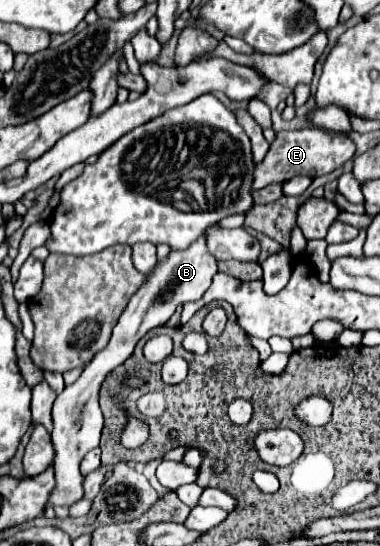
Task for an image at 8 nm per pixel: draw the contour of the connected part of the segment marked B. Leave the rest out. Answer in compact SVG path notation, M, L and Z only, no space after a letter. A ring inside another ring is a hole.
M205 234L193 242L191 248L171 252L165 262L157 262L155 274L147 276L147 282L141 286L141 290L135 292L135 296L129 300L125 312L121 314L117 326L113 328L113 336L109 344L95 354L95 358L85 366L77 382L71 386L65 386L65 390L57 396L53 404L53 448L55 448L55 488L49 494L51 506L71 506L83 498L83 474L79 470L79 464L83 456L99 446L99 436L103 428L103 414L99 408L99 388L105 376L121 366L131 354L135 344L155 326L167 324L171 314L179 304L185 304L189 300L201 298L201 294L207 290L207 284L211 284L211 278L217 274L217 260L211 258L211 254L205 248Z

